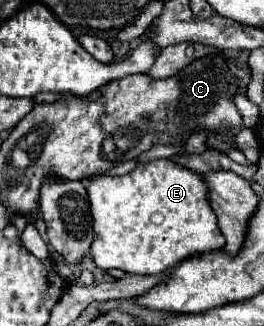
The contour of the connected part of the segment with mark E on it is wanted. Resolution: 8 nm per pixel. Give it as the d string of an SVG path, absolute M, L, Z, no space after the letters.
M165 158L139 164L127 176L91 178L87 186L87 196L91 204L91 214L93 214L95 240L91 244L91 254L95 264L101 270L117 268L127 274L159 274L159 272L171 270L173 266L177 266L179 262L183 262L193 254L223 248L225 238L217 226L215 212L207 202L205 188L207 186L201 174L181 168L175 162Z

